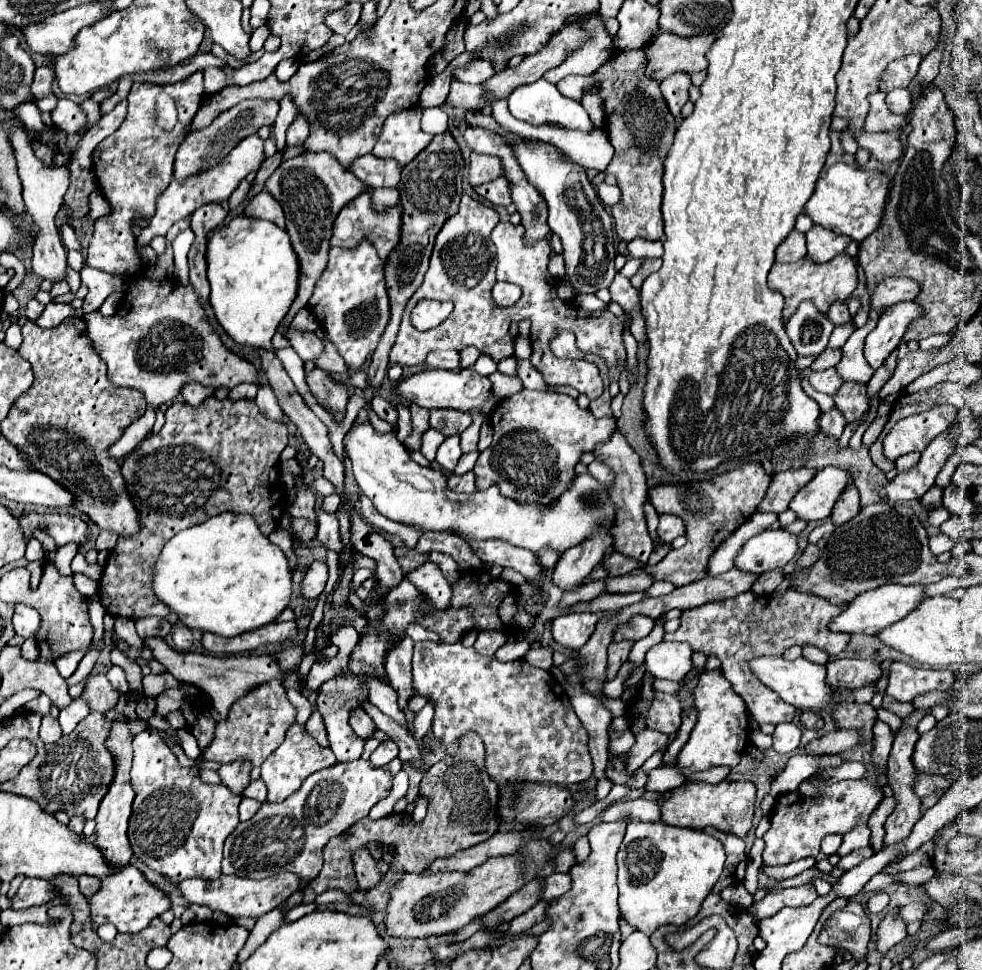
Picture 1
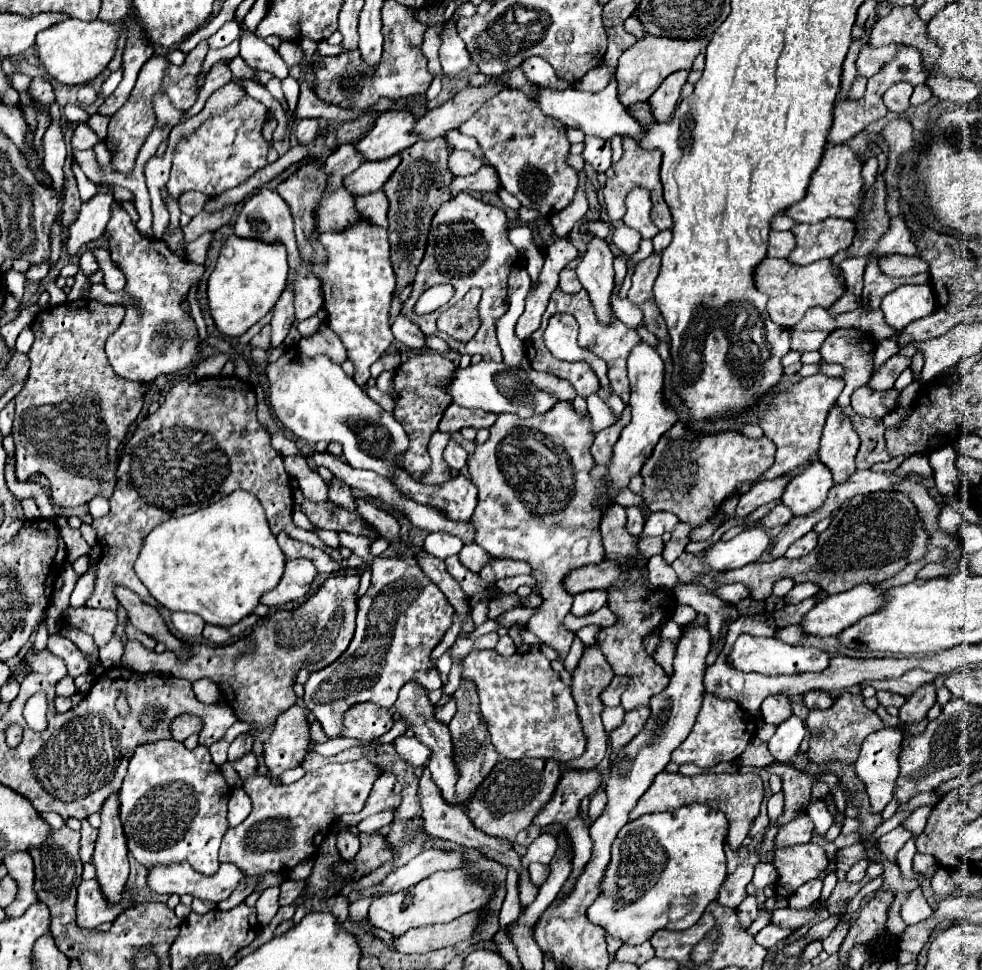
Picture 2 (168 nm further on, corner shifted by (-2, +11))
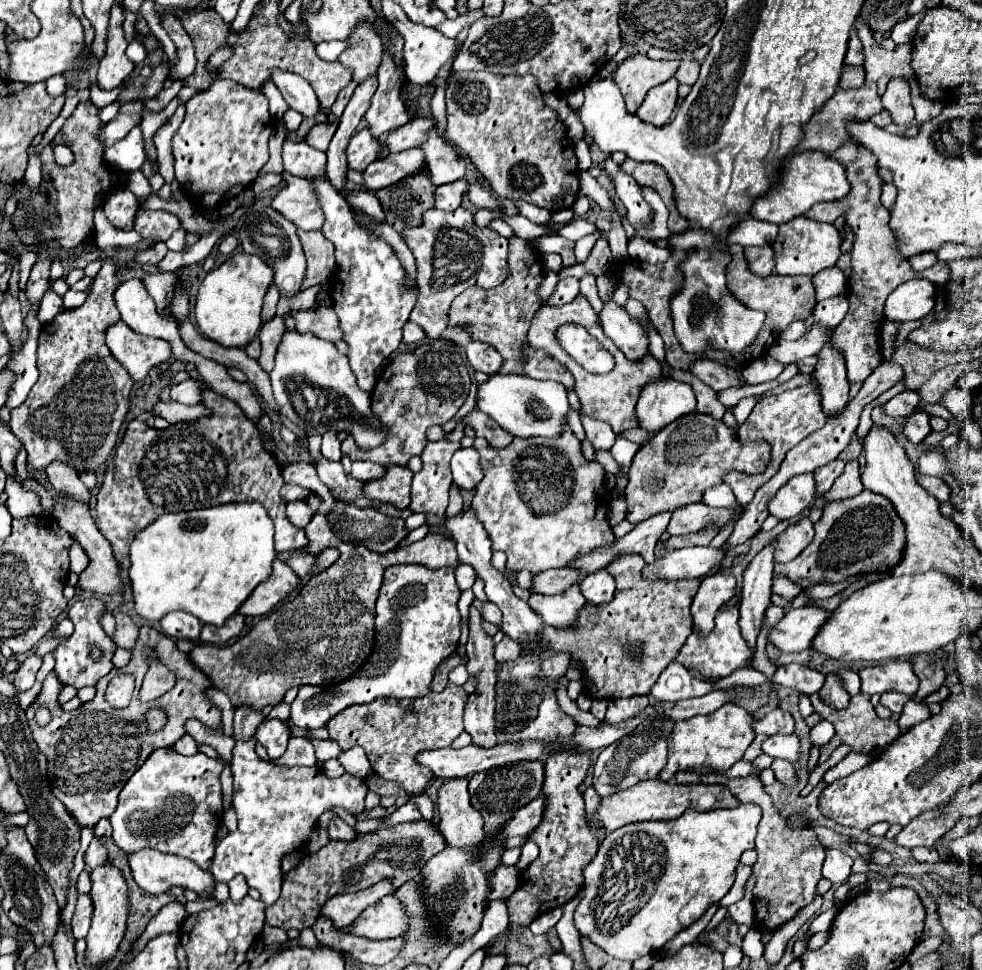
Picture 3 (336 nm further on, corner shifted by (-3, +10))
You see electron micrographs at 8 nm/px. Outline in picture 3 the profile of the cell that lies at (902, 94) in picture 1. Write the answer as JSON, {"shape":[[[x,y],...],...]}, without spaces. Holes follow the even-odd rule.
{"shape":[[[893,79],[887,83],[887,89],[881,97],[883,107],[891,113],[893,121],[899,125],[909,125],[915,117],[911,105],[911,89],[909,83],[903,79]]]}

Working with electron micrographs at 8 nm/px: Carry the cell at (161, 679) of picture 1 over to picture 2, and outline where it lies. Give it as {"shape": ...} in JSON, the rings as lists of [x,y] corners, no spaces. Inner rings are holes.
{"shape":[[[202,678],[202,680],[194,682],[192,686],[194,686],[194,692],[198,694],[198,700],[202,700],[204,704],[218,704],[220,702],[220,690],[212,680]]]}

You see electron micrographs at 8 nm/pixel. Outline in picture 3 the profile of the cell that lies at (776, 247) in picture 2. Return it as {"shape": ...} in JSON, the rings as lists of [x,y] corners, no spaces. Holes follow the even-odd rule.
{"shape":[[[771,245],[763,247],[747,247],[745,249],[749,267],[753,267],[753,273],[757,275],[771,275],[775,269],[775,253]]]}

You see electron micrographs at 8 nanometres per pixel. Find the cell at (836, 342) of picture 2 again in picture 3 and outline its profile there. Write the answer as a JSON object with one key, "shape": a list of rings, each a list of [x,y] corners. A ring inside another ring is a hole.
{"shape":[[[845,143],[839,151],[831,153],[847,167],[847,177],[851,183],[851,193],[845,201],[833,201],[833,203],[821,203],[813,207],[813,213],[809,217],[817,221],[833,223],[841,213],[847,217],[847,225],[855,231],[855,243],[853,243],[853,273],[849,277],[849,313],[837,325],[831,337],[831,347],[841,351],[845,357],[847,367],[847,381],[849,383],[863,383],[873,369],[881,363],[881,347],[877,331],[883,323],[883,303],[891,291],[895,291],[897,285],[909,281],[909,279],[925,278],[937,285],[947,283],[949,279],[949,267],[943,261],[937,261],[932,267],[917,273],[911,269],[909,261],[901,257],[897,249],[897,241],[893,239],[893,231],[889,227],[889,211],[879,203],[883,179],[877,173],[877,159],[869,149],[853,143]]]}

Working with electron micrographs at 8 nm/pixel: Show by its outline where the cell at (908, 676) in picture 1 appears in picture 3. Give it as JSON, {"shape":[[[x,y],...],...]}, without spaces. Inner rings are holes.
{"shape":[[[891,661],[885,665],[875,665],[859,671],[861,677],[861,693],[887,693],[897,691],[905,695],[915,695],[919,687],[919,679],[909,661]]]}

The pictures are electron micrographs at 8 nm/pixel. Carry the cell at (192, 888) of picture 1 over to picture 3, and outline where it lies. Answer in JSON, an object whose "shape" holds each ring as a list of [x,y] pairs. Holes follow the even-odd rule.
{"shape":[[[141,849],[137,853],[129,855],[129,865],[133,871],[133,879],[135,883],[151,893],[151,895],[159,895],[159,893],[167,893],[171,887],[183,887],[183,889],[191,889],[195,893],[213,893],[215,889],[215,877],[209,871],[199,869],[193,861],[185,859],[185,857],[177,857],[177,855],[165,855],[153,849]]]}

